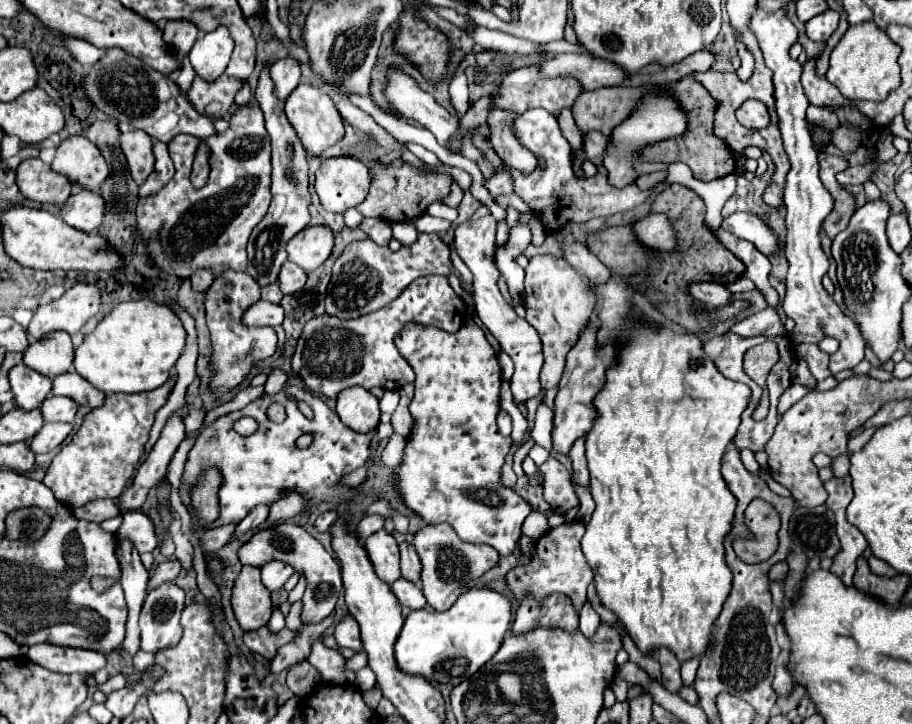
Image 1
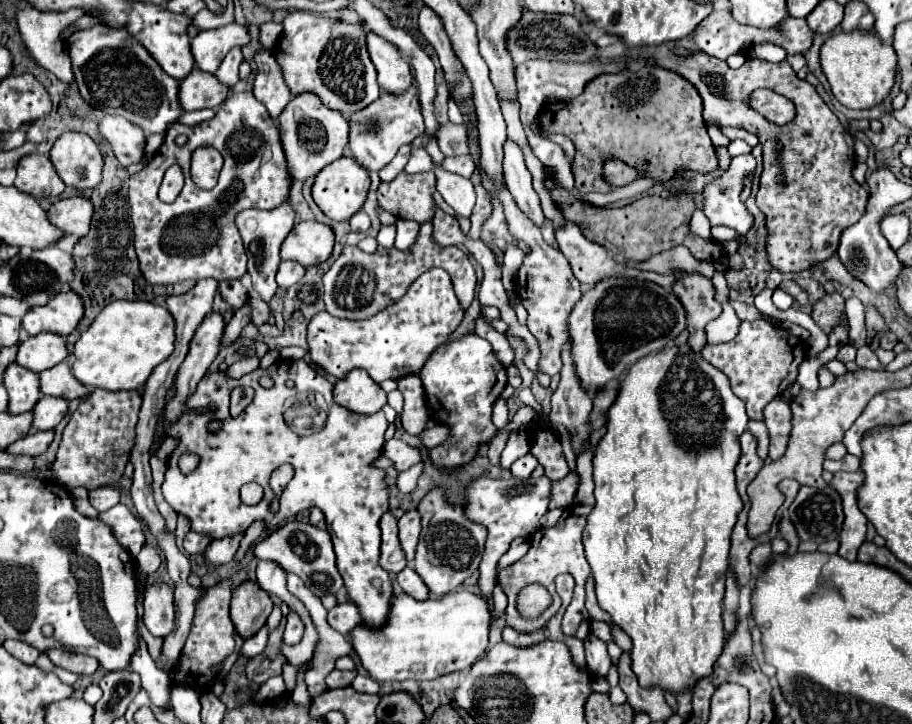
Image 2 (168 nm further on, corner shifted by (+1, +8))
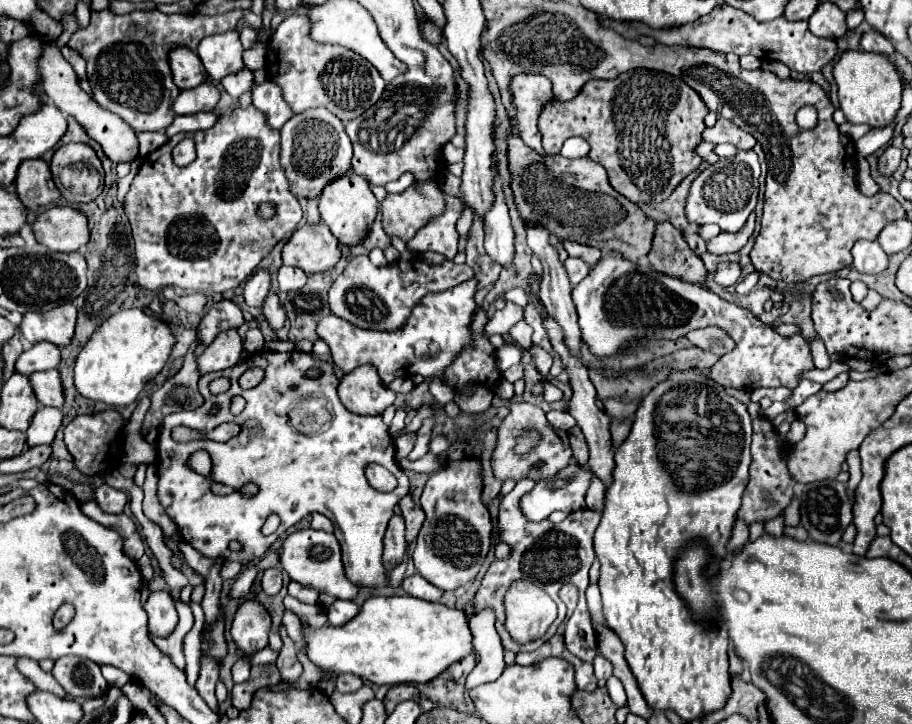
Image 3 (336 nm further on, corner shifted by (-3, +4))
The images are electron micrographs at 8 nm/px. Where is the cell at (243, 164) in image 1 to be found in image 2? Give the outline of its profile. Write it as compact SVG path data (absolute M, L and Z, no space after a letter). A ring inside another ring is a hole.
M252 92L232 94L212 120L186 126L172 124L166 130L164 144L154 154L152 162L136 176L130 176L128 202L130 220L134 224L134 248L140 260L140 270L150 284L176 284L182 280L234 280L246 274L246 254L236 228L236 214L246 208L272 210L288 196L286 156L280 144L278 128L268 110ZM186 134L188 142L176 146L174 138ZM212 144L224 158L220 180L212 190L198 190L190 180L190 156L194 148ZM178 164L184 174L184 188L172 204L158 200L158 188L164 173ZM230 220L230 242L228 242Z

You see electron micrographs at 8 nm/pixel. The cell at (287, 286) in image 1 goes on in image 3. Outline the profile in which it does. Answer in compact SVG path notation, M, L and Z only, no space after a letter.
M282 266L276 274L276 284L280 292L292 292L292 290L300 290L308 280L308 274L302 272L300 268L292 268L292 266Z

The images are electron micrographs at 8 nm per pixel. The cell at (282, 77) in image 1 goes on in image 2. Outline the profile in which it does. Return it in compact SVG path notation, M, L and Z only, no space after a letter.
M264 50L256 54L254 62L258 66L258 74L254 80L254 96L268 108L270 116L276 120L284 106L290 102L292 92L284 84L284 74L280 72L280 64L276 64L272 52Z

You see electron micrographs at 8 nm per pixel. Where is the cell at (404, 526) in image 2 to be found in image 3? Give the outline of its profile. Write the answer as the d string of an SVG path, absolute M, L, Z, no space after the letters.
M406 494L406 496L398 502L398 506L400 506L400 512L402 512L404 522L406 522L406 540L412 542L412 540L418 536L420 528L422 528L424 512L422 512L422 508L420 508L418 504L414 504L412 494Z

